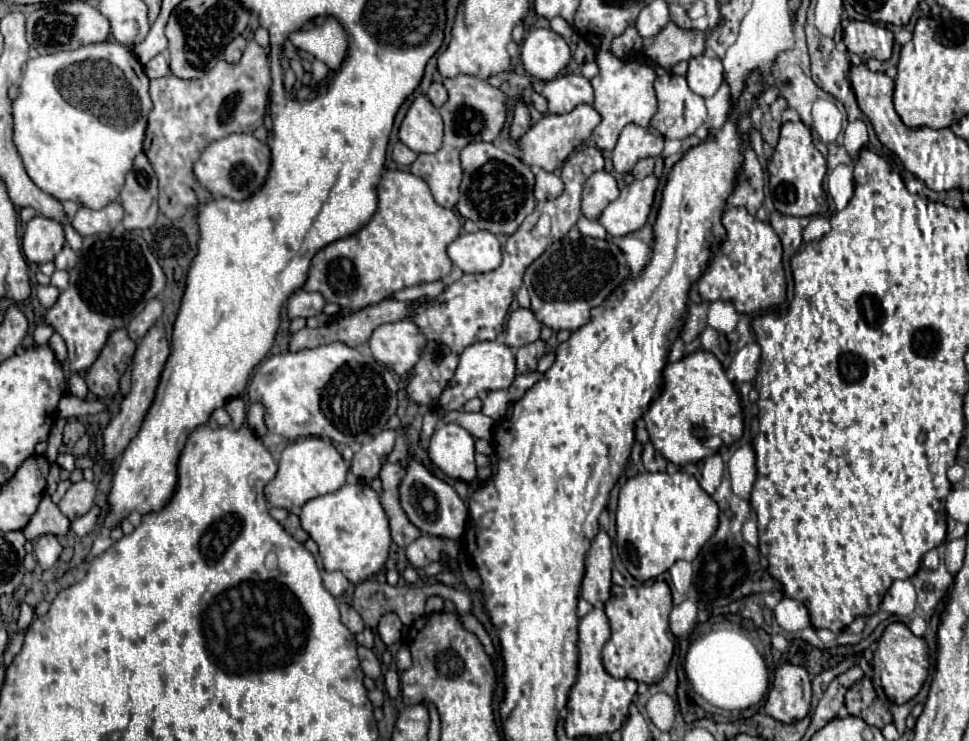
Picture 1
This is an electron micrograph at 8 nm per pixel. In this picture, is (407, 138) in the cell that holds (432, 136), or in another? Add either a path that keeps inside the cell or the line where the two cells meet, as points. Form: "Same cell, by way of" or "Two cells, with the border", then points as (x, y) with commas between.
Same cell, by way of (431, 142)

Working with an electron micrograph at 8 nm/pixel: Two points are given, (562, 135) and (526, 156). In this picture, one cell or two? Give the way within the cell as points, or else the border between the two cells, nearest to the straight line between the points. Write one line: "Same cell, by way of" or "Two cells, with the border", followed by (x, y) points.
Same cell, by way of (544, 145)

